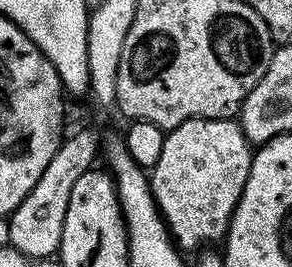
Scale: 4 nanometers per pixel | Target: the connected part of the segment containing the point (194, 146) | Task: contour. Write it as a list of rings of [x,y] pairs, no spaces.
[[[193,117],[166,133],[160,160],[154,169],[149,170],[148,180],[154,201],[158,204],[158,212],[166,221],[166,228],[170,230],[170,236],[179,250],[198,251],[203,247],[213,246],[210,245],[213,241],[221,242],[225,238],[232,215],[236,211],[236,203],[240,203],[244,183],[248,183],[248,171],[253,158],[250,140],[244,135],[241,124],[234,119],[221,121]]]

